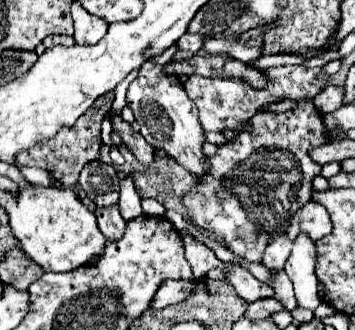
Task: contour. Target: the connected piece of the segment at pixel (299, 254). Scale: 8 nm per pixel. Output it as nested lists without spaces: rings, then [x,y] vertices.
[[[305,232],[295,238],[293,250],[285,262],[285,272],[295,286],[299,306],[315,310],[321,302],[317,294],[317,276],[315,276],[315,246]]]

